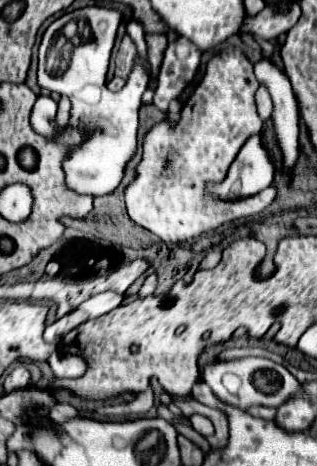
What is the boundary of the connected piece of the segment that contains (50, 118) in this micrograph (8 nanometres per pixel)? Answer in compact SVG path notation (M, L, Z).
M38 97L30 113L32 129L46 139L56 139L56 135L60 133L60 127L56 125L56 113L58 103L52 97Z

